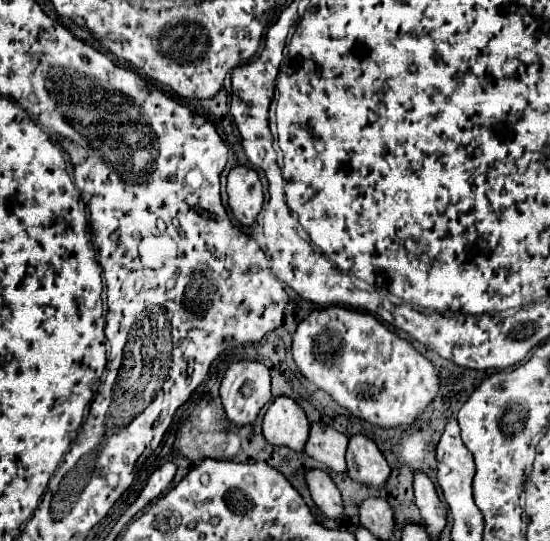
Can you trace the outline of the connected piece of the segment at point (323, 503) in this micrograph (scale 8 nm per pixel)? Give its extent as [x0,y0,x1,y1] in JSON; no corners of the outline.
[305,469,343,517]

